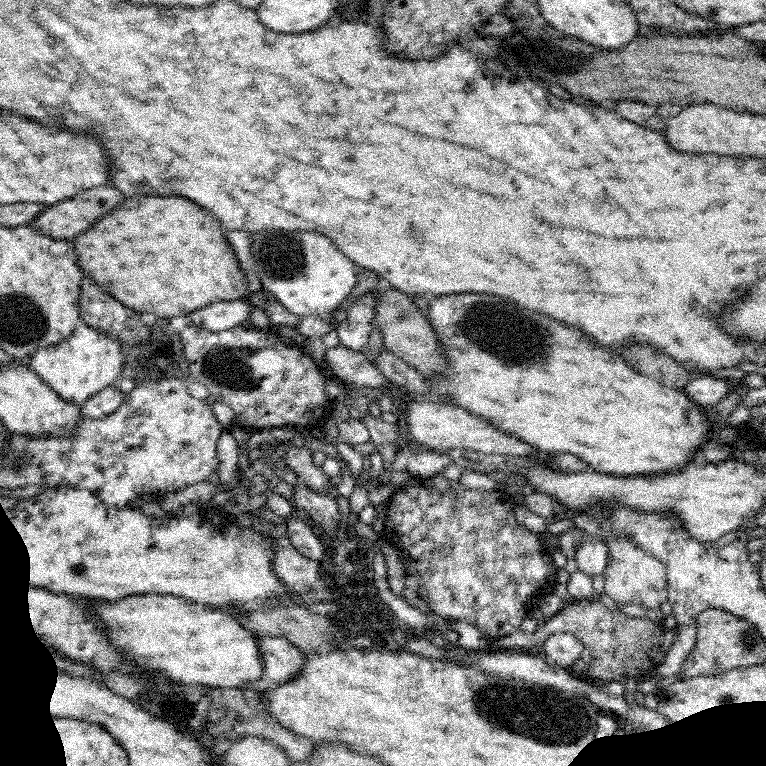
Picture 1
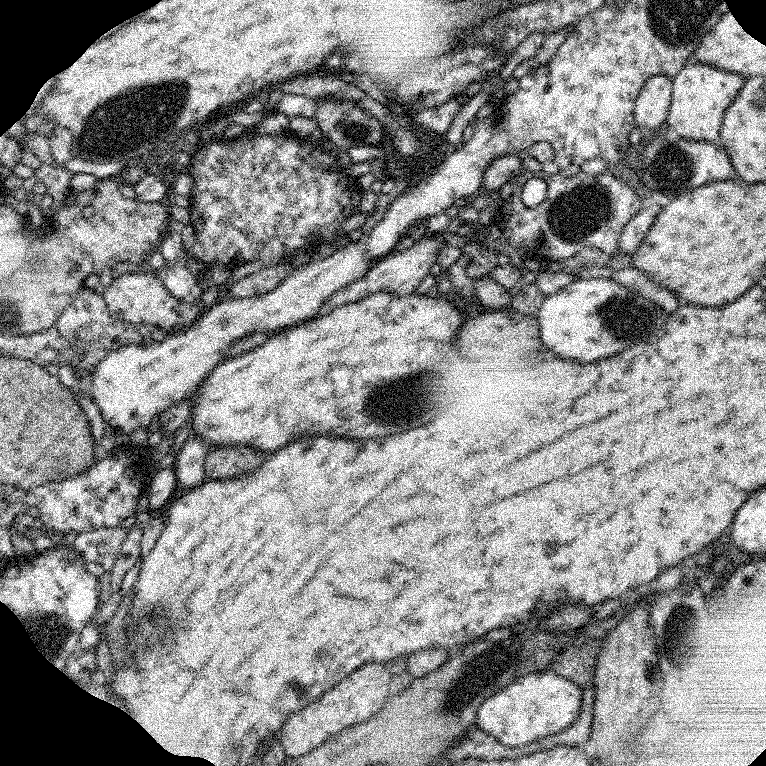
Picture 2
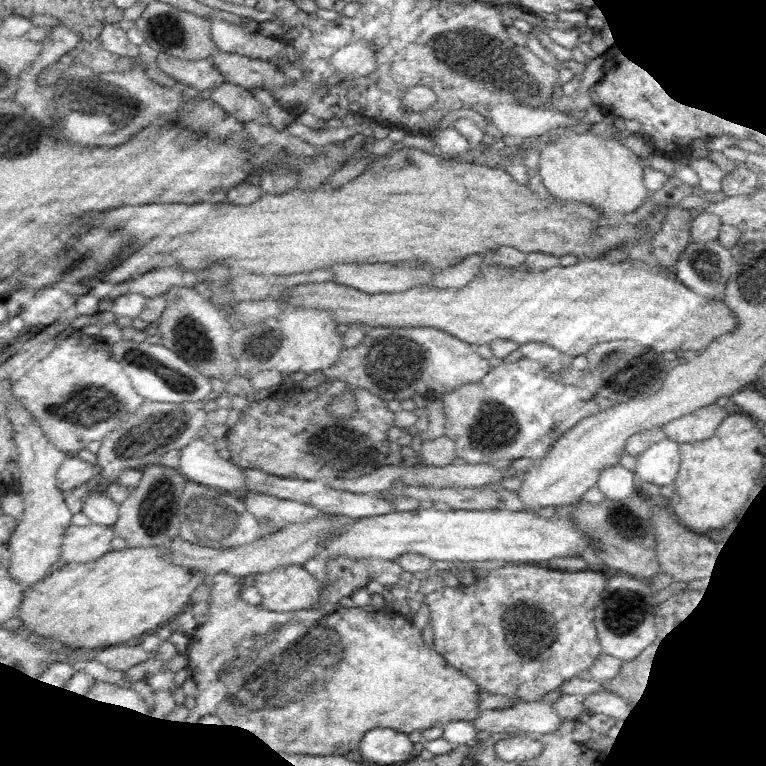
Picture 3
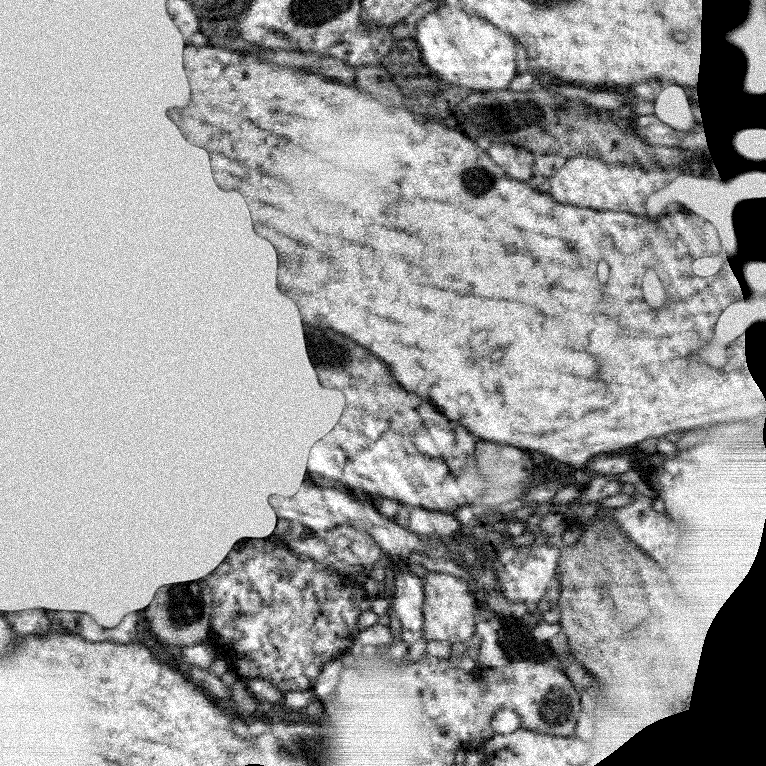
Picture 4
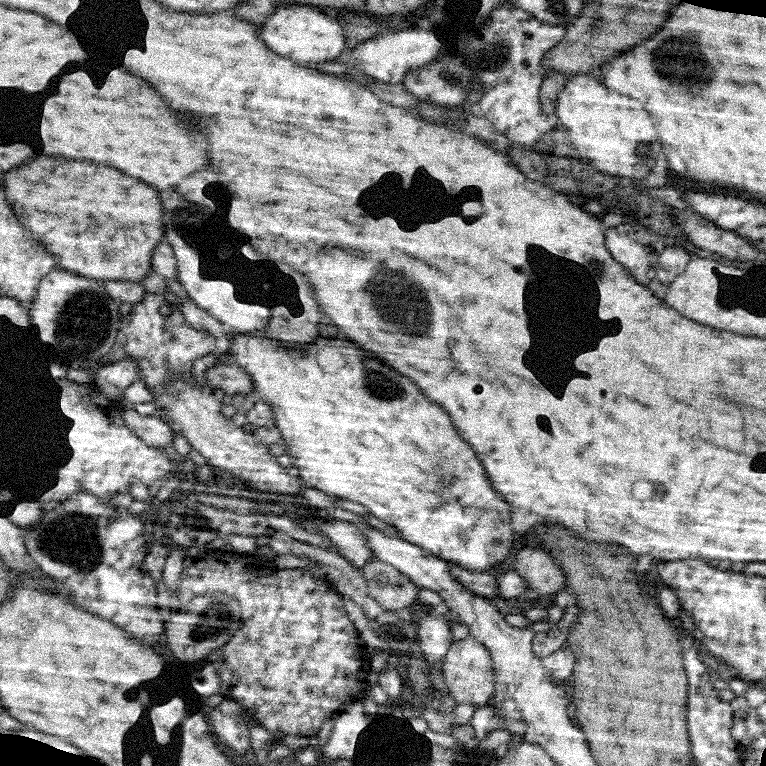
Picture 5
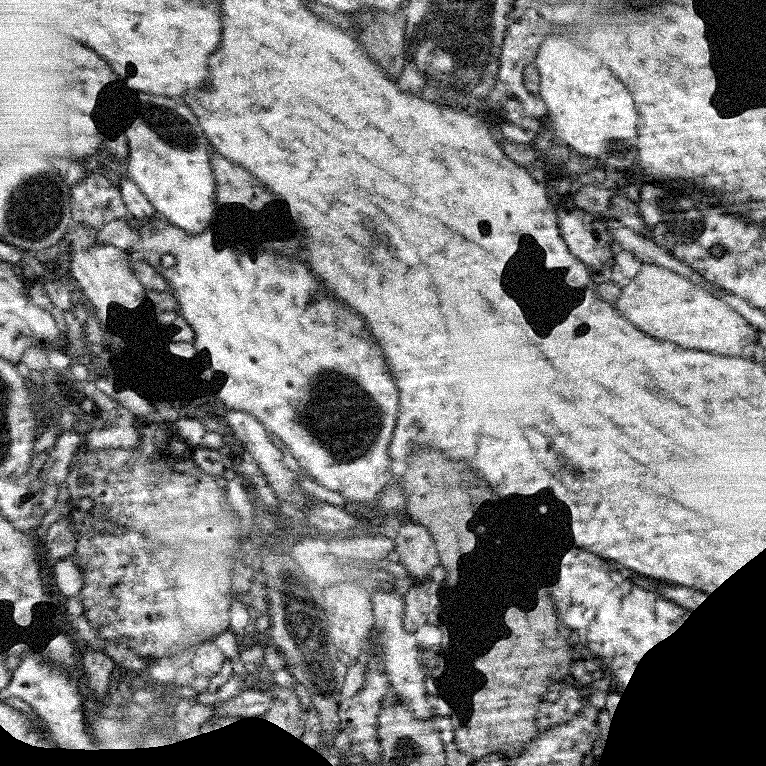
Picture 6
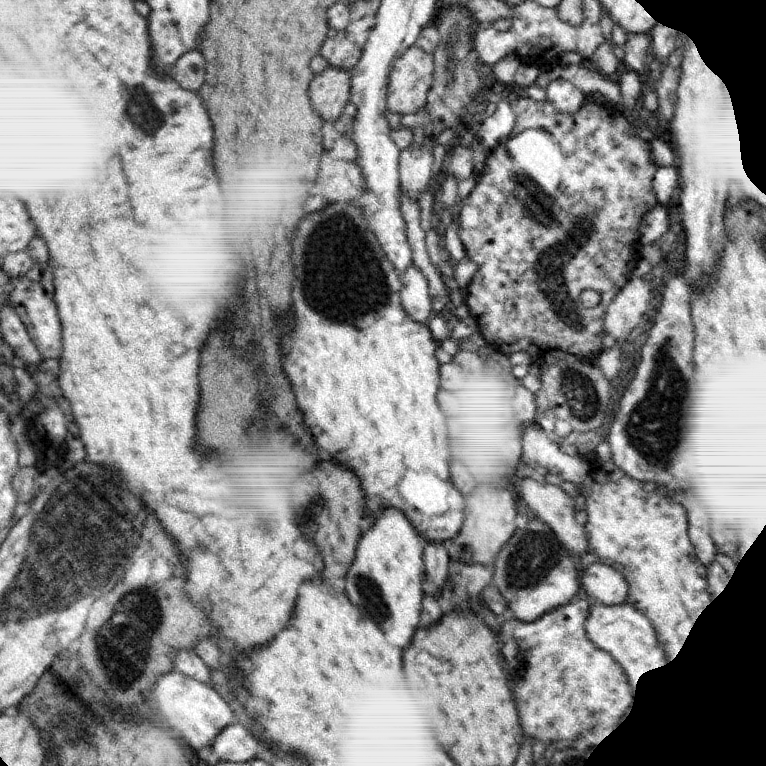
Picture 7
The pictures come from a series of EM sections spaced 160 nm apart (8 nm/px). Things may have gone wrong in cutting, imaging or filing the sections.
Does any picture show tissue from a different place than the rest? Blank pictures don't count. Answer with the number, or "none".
3

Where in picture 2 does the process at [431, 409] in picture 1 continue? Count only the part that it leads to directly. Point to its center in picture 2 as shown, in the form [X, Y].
[400, 274]

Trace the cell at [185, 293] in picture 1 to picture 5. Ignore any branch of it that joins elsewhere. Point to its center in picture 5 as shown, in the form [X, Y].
[107, 224]

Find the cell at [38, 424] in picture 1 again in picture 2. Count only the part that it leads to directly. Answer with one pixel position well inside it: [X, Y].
[742, 47]

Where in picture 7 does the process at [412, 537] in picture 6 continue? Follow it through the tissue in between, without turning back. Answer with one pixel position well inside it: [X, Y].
[328, 94]

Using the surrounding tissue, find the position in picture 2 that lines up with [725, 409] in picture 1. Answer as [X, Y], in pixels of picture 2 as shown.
[166, 483]

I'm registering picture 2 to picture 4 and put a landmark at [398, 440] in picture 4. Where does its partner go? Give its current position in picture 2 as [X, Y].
[308, 386]

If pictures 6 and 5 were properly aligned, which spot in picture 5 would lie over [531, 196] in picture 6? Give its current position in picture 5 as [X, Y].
[563, 217]

